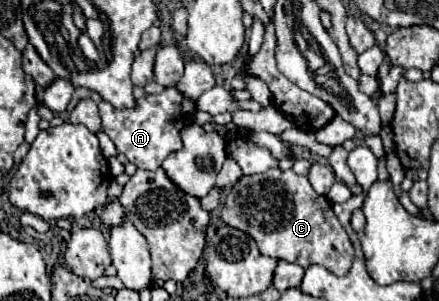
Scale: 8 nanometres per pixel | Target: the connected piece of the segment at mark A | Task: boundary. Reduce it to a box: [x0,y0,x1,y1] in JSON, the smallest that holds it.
[99,87,195,169]

